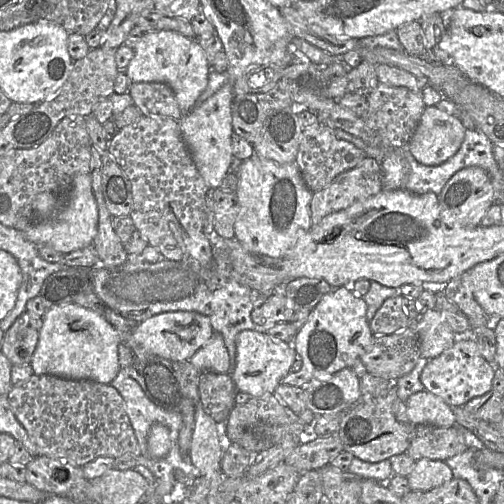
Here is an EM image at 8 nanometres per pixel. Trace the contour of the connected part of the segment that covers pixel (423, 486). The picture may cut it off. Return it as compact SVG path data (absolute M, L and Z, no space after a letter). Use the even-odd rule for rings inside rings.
M426 458L417 460L407 476L411 491L429 491L449 482L452 478L452 471L444 461Z

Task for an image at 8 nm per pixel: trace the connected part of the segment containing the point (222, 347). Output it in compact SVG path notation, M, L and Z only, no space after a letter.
M214 331L212 337L189 359L199 371L231 374L231 361L223 336Z

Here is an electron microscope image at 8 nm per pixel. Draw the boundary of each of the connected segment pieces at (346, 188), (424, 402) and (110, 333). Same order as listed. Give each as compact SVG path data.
M366 157L356 167L339 174L328 186L312 194L311 223L317 225L327 215L375 196L382 189L380 162Z
M427 390L412 394L405 405L413 426L428 424L447 428L456 425L452 407Z
M74 303L51 306L44 313L38 343L29 364L36 375L50 374L66 379L110 384L120 370L119 341L116 328L97 312Z

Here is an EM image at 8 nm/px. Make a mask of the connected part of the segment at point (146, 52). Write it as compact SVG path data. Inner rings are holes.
M169 30L146 32L134 47L134 57L125 73L132 83L159 82L167 84L184 114L194 109L194 103L208 84L210 64L196 39Z

